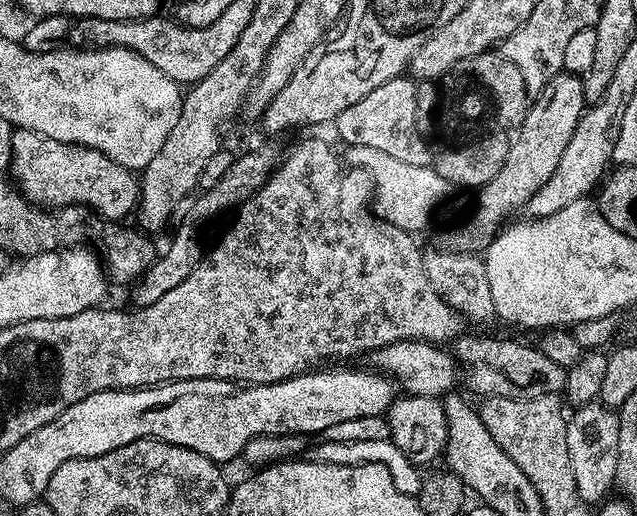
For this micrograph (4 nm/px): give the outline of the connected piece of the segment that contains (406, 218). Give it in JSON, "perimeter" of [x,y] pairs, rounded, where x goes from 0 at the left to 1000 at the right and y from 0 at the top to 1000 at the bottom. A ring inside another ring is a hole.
{"perimeter":[[[557,281],[546,295],[546,310],[586,343],[590,419],[628,444],[656,448],[664,442],[678,424],[680,411],[697,393],[699,380],[708,374],[705,357],[675,322],[651,324],[651,316],[631,316],[628,308],[601,300],[601,293],[587,293],[582,285]]]}

